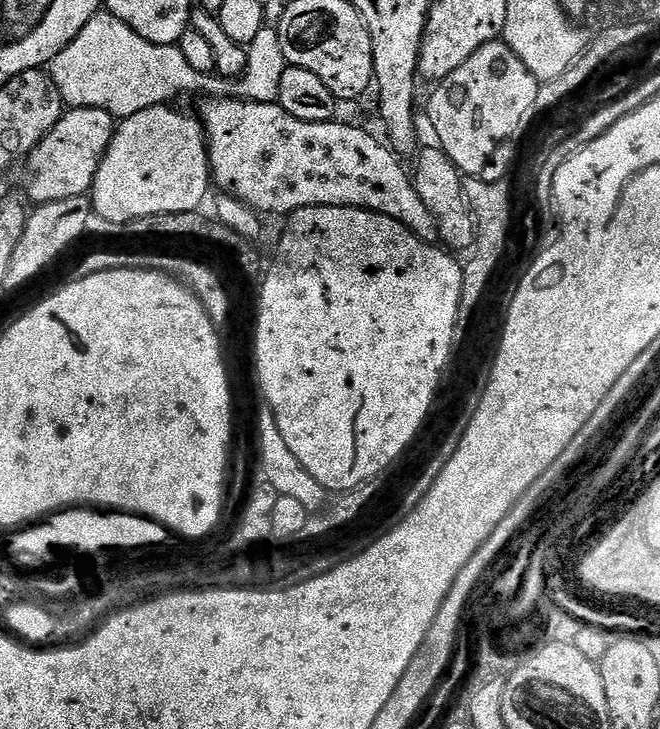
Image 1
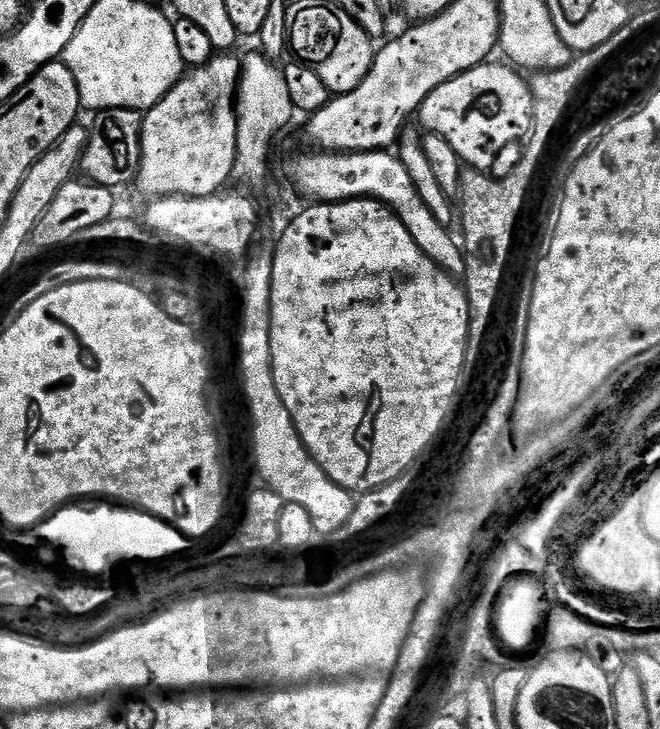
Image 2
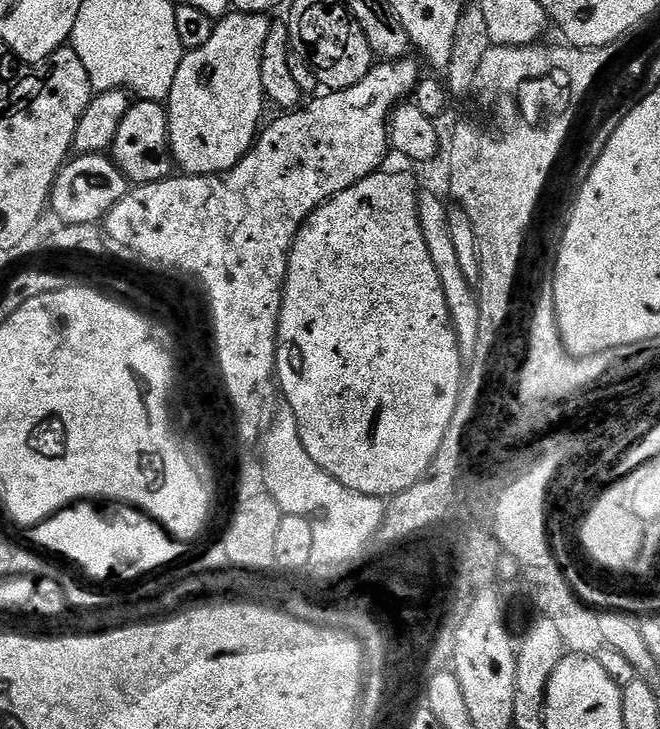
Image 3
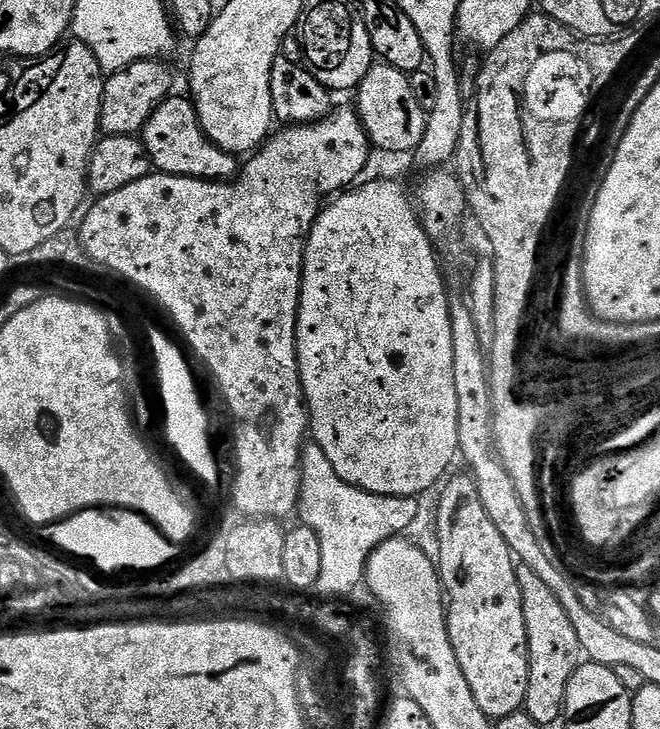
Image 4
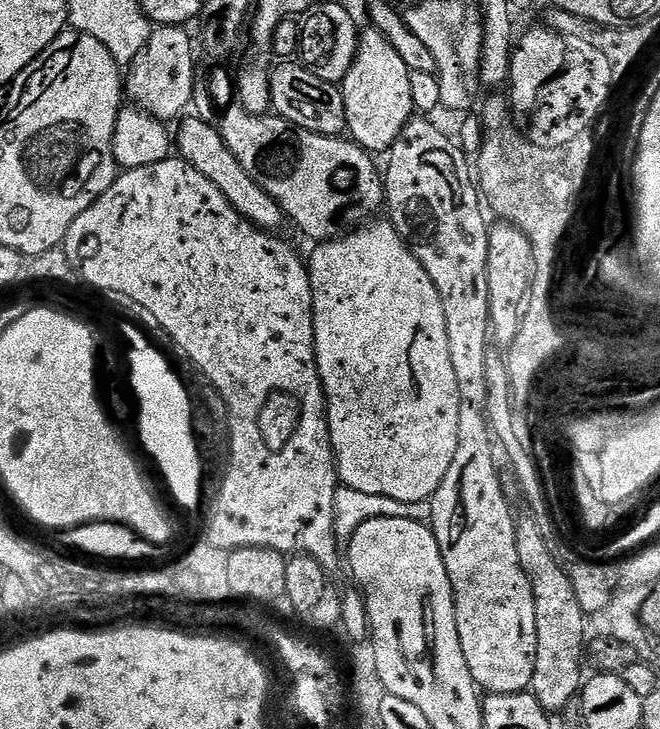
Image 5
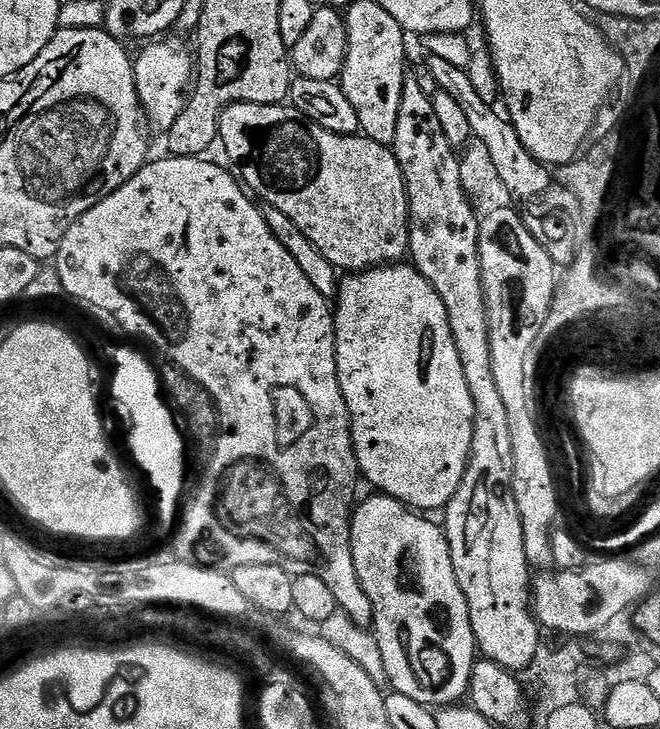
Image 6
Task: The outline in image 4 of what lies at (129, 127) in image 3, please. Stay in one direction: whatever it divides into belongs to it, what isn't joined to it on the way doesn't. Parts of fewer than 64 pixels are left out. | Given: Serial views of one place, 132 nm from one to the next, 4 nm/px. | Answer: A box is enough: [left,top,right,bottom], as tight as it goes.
[142,95,238,182]

